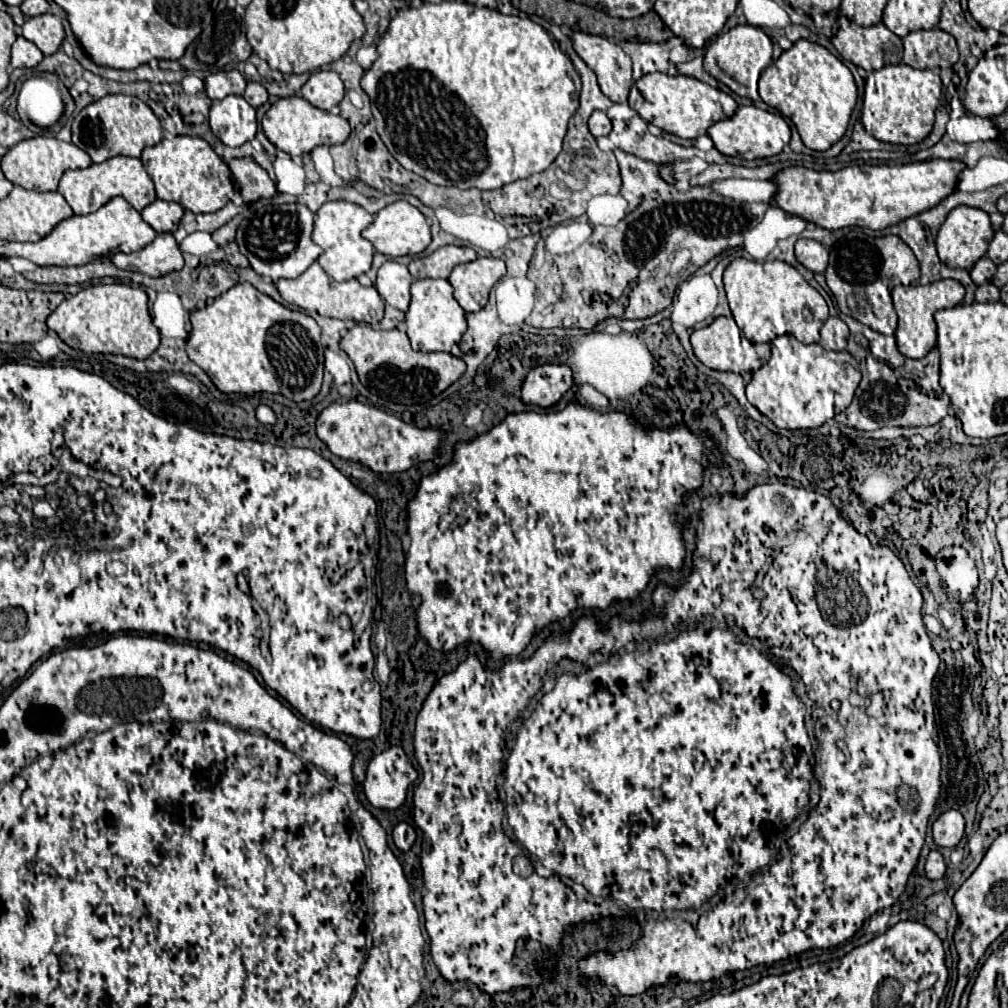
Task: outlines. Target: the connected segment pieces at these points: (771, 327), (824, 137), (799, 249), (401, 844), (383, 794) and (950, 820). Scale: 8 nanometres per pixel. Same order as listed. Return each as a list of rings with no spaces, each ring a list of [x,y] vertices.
[[[735,258],[723,274],[729,308],[741,332],[753,342],[771,342],[775,336],[793,334],[803,344],[819,342],[821,324],[829,318],[827,302],[787,262],[755,262]]]
[[[799,40],[761,74],[759,96],[767,106],[791,118],[807,148],[823,152],[845,134],[857,104],[857,86],[851,70],[829,50],[809,40]]]
[[[805,238],[797,240],[795,256],[797,256],[799,264],[803,264],[811,272],[823,272],[827,268],[829,254],[827,254],[825,246],[815,240],[805,240]]]
[[[399,822],[399,824],[393,828],[393,842],[395,842],[395,846],[397,846],[399,850],[403,850],[403,852],[407,852],[407,850],[413,846],[415,838],[417,838],[415,828],[409,826],[407,822]]]
[[[393,746],[375,756],[367,768],[365,794],[375,808],[397,810],[405,798],[409,786],[417,780],[417,770],[407,760],[403,748]]]
[[[947,810],[933,822],[933,840],[941,848],[953,848],[965,834],[965,820],[961,812]]]

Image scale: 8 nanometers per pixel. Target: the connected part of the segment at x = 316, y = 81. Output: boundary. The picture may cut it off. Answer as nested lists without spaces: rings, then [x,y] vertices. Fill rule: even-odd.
[[[319,70],[313,72],[311,78],[301,88],[303,98],[321,110],[331,110],[343,100],[343,82],[335,72]]]

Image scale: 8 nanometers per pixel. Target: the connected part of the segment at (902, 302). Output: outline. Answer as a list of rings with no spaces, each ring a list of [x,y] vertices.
[[[939,280],[927,286],[921,286],[921,284],[895,286],[891,290],[891,298],[899,316],[899,326],[895,330],[899,352],[907,358],[923,358],[937,344],[937,326],[935,326],[933,314],[941,308],[953,308],[961,304],[965,298],[965,288],[957,280]]]

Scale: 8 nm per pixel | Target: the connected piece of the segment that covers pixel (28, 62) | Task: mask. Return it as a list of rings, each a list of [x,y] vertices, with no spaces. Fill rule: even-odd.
[[[19,36],[15,40],[15,44],[11,48],[11,66],[13,68],[33,68],[41,60],[43,60],[43,54],[33,42],[25,40],[23,36]]]

